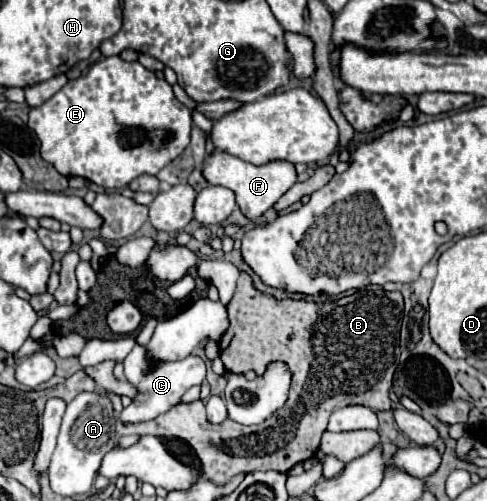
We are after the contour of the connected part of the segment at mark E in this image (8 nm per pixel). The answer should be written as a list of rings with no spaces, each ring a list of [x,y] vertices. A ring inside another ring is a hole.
[[[115,55],[97,61],[87,75],[69,81],[41,107],[31,109],[27,125],[41,141],[41,157],[61,175],[77,175],[107,189],[121,189],[141,173],[157,175],[169,161],[179,157],[189,145],[193,121],[191,111],[175,99],[165,79],[157,79],[155,73],[145,69],[139,61],[127,63]]]

